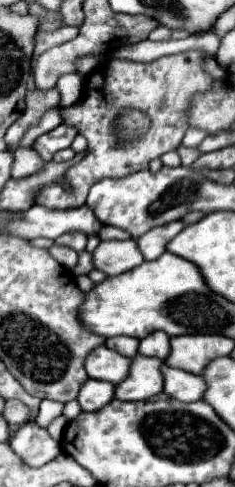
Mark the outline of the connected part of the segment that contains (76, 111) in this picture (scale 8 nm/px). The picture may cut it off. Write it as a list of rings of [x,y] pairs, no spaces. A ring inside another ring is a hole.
[[[184,51],[176,55],[166,55],[150,63],[134,63],[130,59],[110,59],[108,65],[98,65],[84,81],[84,95],[78,105],[62,107],[62,123],[74,127],[88,141],[88,155],[70,167],[66,173],[66,183],[72,187],[68,193],[62,185],[46,187],[34,205],[44,205],[46,209],[74,209],[86,205],[88,191],[94,183],[102,179],[124,177],[134,171],[148,169],[148,163],[168,151],[176,151],[188,129],[188,111],[190,99],[212,87],[214,79],[206,73],[204,63],[210,55],[206,51]],[[132,105],[134,109],[144,111],[152,125],[142,139],[118,147],[114,139],[114,117],[122,107]]]

